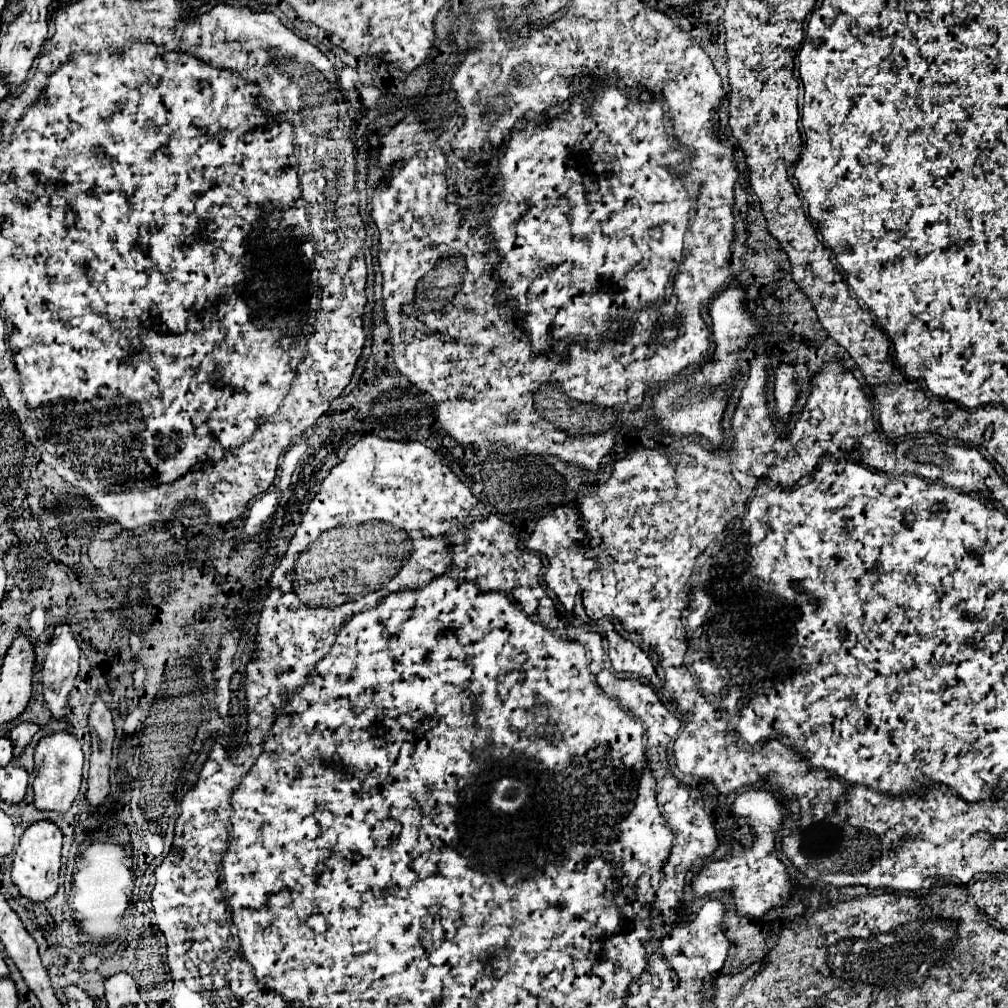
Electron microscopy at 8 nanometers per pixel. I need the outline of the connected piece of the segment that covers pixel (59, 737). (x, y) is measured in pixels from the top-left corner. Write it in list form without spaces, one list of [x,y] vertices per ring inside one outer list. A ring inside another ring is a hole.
[[[59,730],[49,736],[43,736],[35,746],[35,770],[33,770],[33,790],[35,790],[35,806],[39,810],[55,810],[67,812],[75,796],[79,794],[83,770],[83,752],[79,740],[67,732]]]

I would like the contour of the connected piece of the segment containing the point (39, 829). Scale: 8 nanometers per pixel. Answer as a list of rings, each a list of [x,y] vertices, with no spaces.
[[[51,820],[33,822],[25,830],[25,834],[15,850],[13,870],[11,870],[13,882],[19,886],[19,890],[25,898],[29,898],[33,902],[43,902],[57,892],[59,868],[61,868],[61,830],[59,830],[59,826],[53,824]]]

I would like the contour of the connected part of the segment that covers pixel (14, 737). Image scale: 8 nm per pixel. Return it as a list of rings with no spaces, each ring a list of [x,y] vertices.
[[[21,722],[21,724],[17,724],[17,726],[11,730],[9,738],[11,738],[13,746],[15,746],[15,750],[13,750],[15,756],[19,756],[19,754],[25,750],[25,746],[29,744],[31,736],[33,736],[37,730],[39,730],[39,724],[35,724],[35,722]]]

